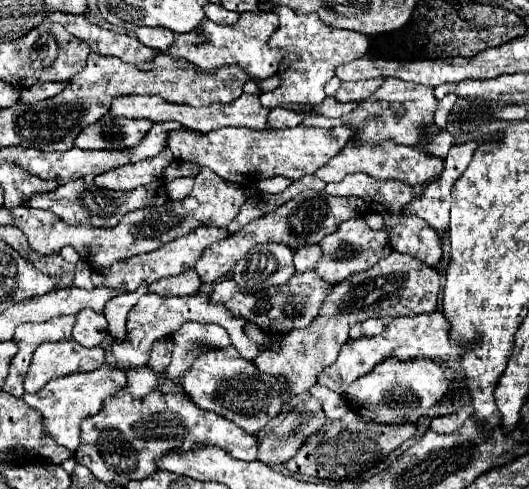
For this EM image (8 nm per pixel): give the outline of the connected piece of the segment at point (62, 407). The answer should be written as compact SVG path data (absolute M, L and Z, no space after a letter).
M103 365L91 373L73 373L73 375L67 375L67 377L59 377L59 379L53 379L51 383L47 383L47 387L39 389L37 393L25 393L23 395L23 401L29 405L29 407L35 407L41 415L43 415L43 425L45 425L45 431L63 447L75 451L79 447L79 425L85 417L89 415L95 415L105 397L117 393L121 387L127 385L127 373L119 367L111 367L111 365Z

